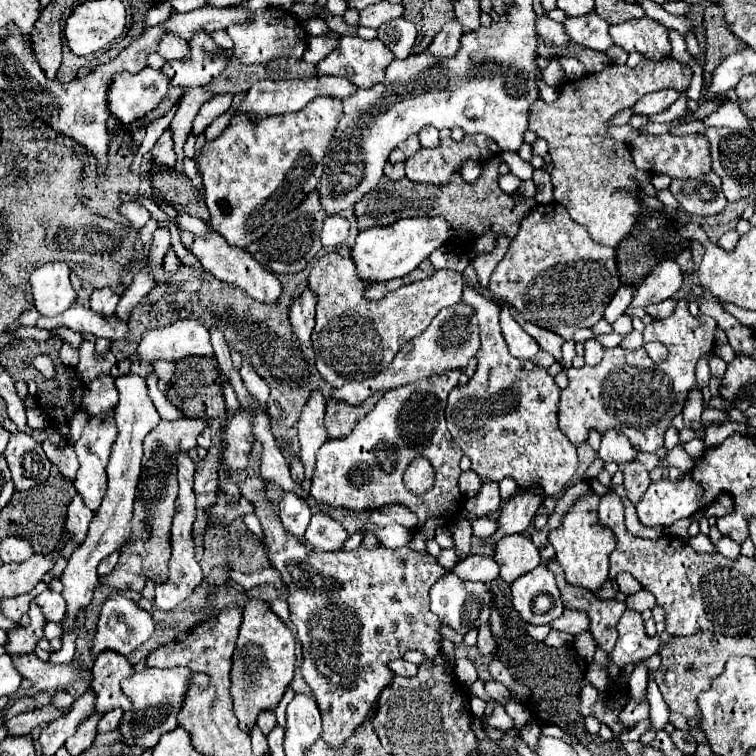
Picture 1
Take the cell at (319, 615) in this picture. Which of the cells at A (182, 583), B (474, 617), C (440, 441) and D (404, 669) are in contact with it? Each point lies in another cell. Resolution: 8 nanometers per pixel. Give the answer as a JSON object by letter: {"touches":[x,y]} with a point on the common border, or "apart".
{"A":"apart","B":{"touches":[429,600]},"C":{"touches":[416,549]},"D":{"touches":[391,669]}}

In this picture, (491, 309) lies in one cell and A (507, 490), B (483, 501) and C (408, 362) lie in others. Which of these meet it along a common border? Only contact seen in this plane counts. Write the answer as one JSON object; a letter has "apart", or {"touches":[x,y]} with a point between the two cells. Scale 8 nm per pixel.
{"A":{"touches":[513,479]},"B":{"touches":[490,481]},"C":{"touches":[478,324]}}

